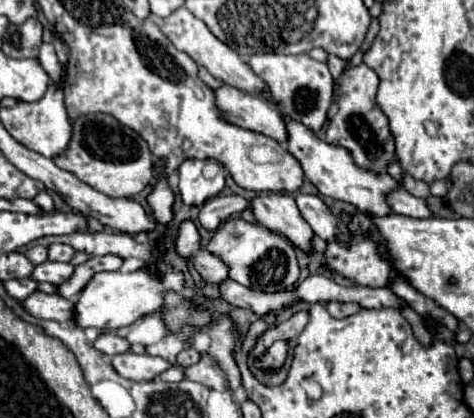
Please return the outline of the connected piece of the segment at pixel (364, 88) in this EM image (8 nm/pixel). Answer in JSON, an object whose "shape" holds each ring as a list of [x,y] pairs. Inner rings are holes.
{"shape":[[[364,62],[358,66],[350,66],[340,74],[338,112],[328,122],[324,140],[328,144],[346,148],[360,168],[366,168],[374,174],[388,174],[388,166],[398,162],[398,158],[396,158],[396,146],[394,146],[394,138],[390,134],[388,118],[376,104],[378,84],[380,84],[378,74],[372,68],[368,68]]]}

